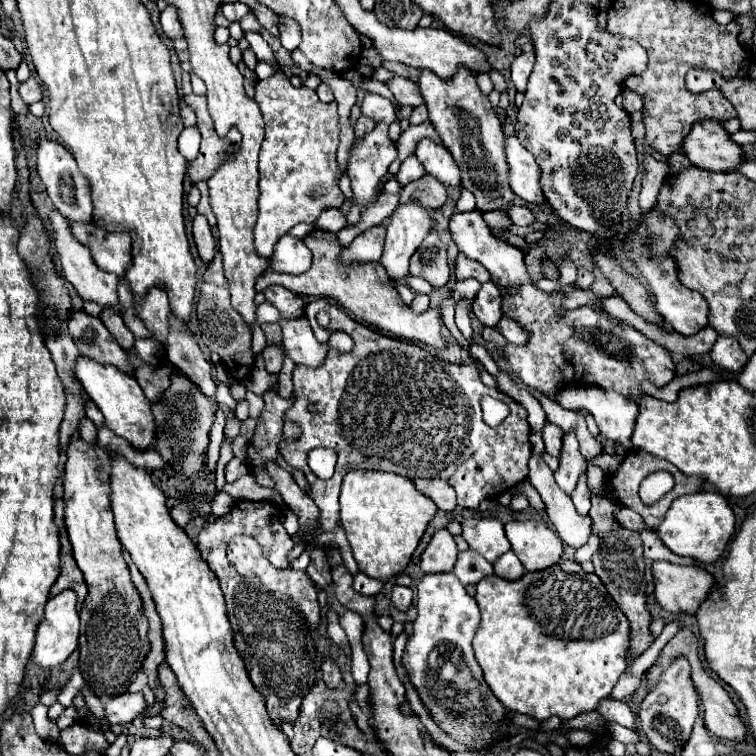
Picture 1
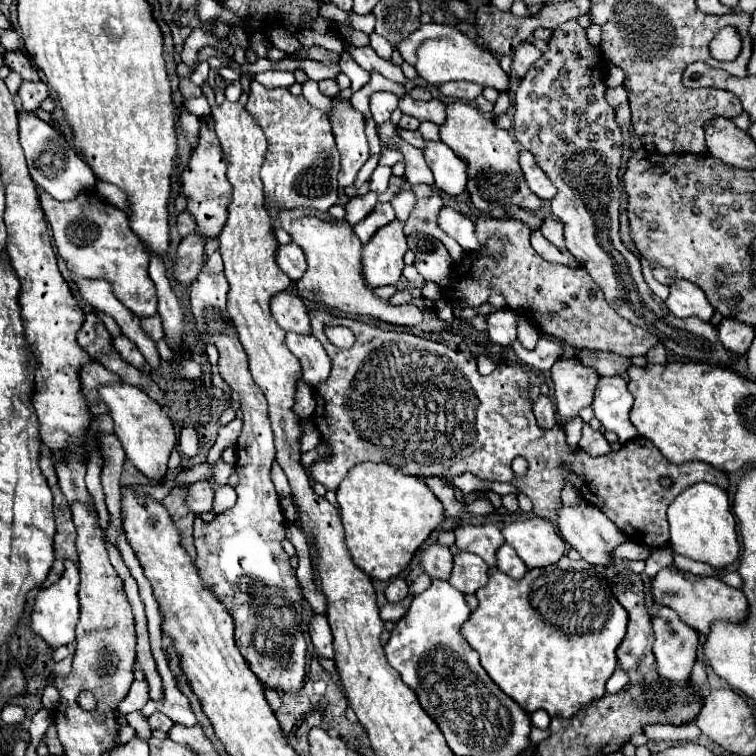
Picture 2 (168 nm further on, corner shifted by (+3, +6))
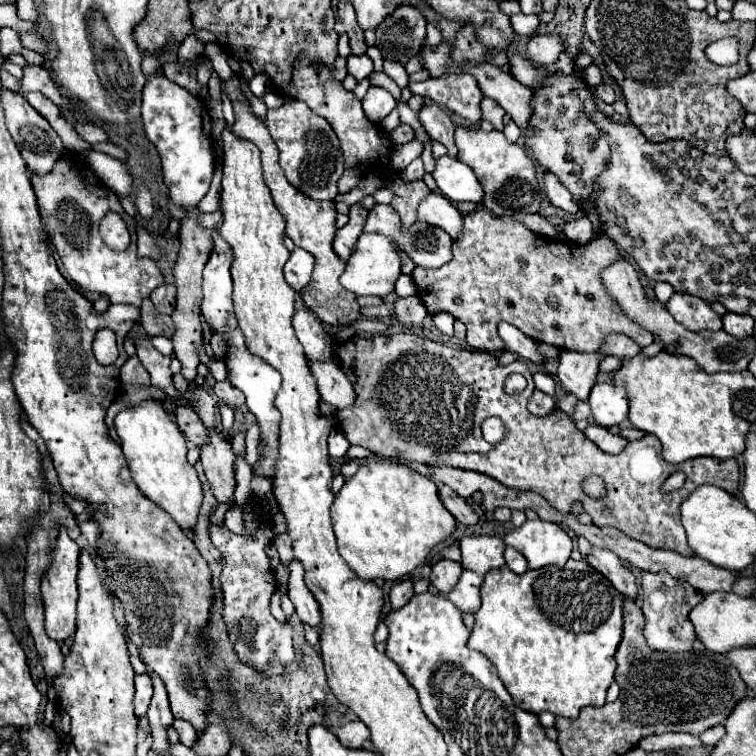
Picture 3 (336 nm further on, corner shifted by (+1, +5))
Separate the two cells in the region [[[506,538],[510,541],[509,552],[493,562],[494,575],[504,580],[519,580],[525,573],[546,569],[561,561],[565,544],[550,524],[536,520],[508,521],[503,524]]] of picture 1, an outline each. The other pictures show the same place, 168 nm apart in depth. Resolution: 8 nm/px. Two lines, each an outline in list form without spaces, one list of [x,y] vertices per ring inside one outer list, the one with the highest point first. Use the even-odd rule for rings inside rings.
[[[536,520],[503,524],[511,550],[527,573],[546,569],[561,561],[565,544],[550,524]]]
[[[511,549],[493,562],[493,568],[494,575],[504,578],[504,580],[519,580],[521,576],[527,573],[522,562],[518,560],[516,554]]]

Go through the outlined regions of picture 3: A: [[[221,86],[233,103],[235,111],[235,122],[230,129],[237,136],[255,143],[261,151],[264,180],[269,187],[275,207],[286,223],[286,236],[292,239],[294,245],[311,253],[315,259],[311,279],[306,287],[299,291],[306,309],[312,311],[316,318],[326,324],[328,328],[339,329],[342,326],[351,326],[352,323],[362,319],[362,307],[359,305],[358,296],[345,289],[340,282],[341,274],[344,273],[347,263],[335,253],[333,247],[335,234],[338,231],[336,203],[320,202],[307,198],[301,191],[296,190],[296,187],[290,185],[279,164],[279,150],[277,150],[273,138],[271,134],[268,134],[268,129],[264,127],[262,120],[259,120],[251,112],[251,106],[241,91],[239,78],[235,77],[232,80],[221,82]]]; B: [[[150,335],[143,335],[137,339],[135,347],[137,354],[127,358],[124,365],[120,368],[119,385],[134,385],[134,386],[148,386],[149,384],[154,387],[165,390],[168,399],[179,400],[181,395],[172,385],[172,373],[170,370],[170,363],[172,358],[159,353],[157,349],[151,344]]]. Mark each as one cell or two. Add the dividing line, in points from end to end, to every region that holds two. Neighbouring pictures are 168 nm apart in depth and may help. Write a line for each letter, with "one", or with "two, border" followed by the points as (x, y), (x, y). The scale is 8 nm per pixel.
A: one
B: two, border (137, 354), (136, 357), (149, 375), (150, 383)

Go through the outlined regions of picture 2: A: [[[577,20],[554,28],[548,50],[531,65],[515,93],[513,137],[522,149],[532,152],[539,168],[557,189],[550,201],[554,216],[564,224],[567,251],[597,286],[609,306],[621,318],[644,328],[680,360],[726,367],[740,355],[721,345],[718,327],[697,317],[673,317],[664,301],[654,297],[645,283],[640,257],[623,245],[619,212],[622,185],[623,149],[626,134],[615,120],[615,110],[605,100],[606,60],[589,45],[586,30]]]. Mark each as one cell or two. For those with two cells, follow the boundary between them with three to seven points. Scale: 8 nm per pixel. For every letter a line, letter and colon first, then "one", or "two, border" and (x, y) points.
A: one

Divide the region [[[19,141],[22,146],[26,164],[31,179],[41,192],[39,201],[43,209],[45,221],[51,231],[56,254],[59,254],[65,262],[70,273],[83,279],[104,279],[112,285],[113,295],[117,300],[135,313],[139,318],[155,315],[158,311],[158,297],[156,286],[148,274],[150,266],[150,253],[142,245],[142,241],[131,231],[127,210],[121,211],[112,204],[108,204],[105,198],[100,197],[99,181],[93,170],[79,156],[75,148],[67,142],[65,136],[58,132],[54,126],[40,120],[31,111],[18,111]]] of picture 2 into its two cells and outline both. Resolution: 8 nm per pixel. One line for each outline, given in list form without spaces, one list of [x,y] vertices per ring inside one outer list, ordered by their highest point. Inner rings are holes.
[[[18,111],[19,141],[22,146],[31,179],[39,190],[51,194],[60,202],[72,201],[82,191],[99,186],[93,170],[79,156],[75,148],[67,142],[65,136],[54,126],[40,120],[31,111]]]
[[[97,188],[82,191],[77,194],[76,198],[72,198],[72,201],[65,202],[55,200],[51,194],[41,191],[39,192],[39,201],[45,221],[50,227],[56,254],[63,258],[70,273],[76,274],[78,278],[104,279],[109,282],[117,300],[139,318],[143,319],[155,315],[158,311],[158,297],[156,286],[154,286],[154,282],[148,274],[150,253],[142,245],[142,241],[131,231],[127,210],[121,211],[112,204],[108,204],[105,198],[100,197]]]

